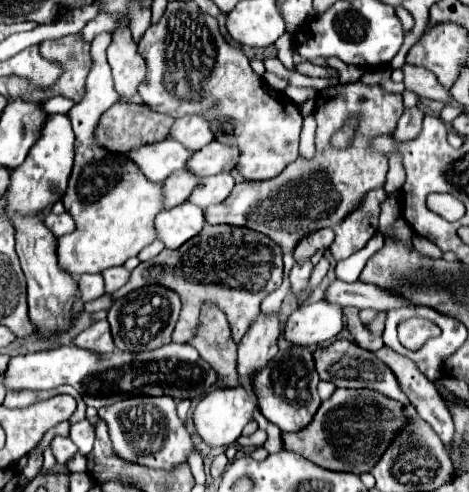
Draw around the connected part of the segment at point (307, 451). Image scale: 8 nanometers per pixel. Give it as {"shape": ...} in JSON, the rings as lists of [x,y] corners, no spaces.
{"shape":[[[338,388],[328,400],[324,400],[320,404],[310,426],[306,426],[298,432],[282,432],[282,446],[290,452],[304,456],[306,460],[314,462],[320,468],[334,470],[334,472],[364,474],[364,472],[372,470],[372,466],[378,462],[378,458],[386,452],[386,446],[392,442],[394,434],[398,434],[400,428],[404,426],[402,408],[404,406],[400,402],[382,398],[382,394],[374,394],[374,390],[342,390],[342,388]]]}

